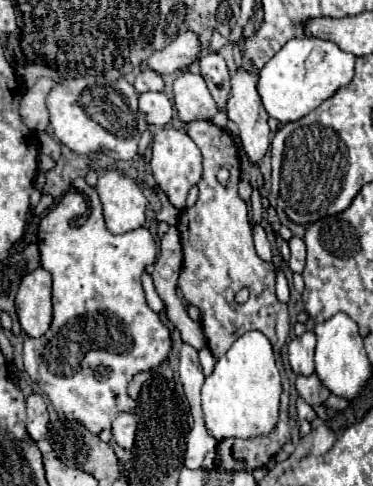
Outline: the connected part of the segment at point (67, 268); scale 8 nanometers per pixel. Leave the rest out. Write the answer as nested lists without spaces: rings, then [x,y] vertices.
[[[82,177],[74,179],[72,187],[82,193],[88,201],[88,217],[80,225],[54,223],[50,215],[44,215],[38,225],[38,247],[40,263],[52,273],[52,325],[40,339],[28,337],[24,341],[24,369],[40,385],[40,389],[52,401],[56,413],[62,413],[70,421],[78,421],[92,435],[100,435],[112,427],[118,413],[132,413],[136,403],[128,397],[126,387],[136,373],[158,367],[170,353],[172,341],[170,331],[162,323],[160,315],[154,313],[144,297],[140,275],[148,265],[156,261],[156,241],[146,227],[112,235],[102,217],[102,205],[94,187],[86,185]]]

